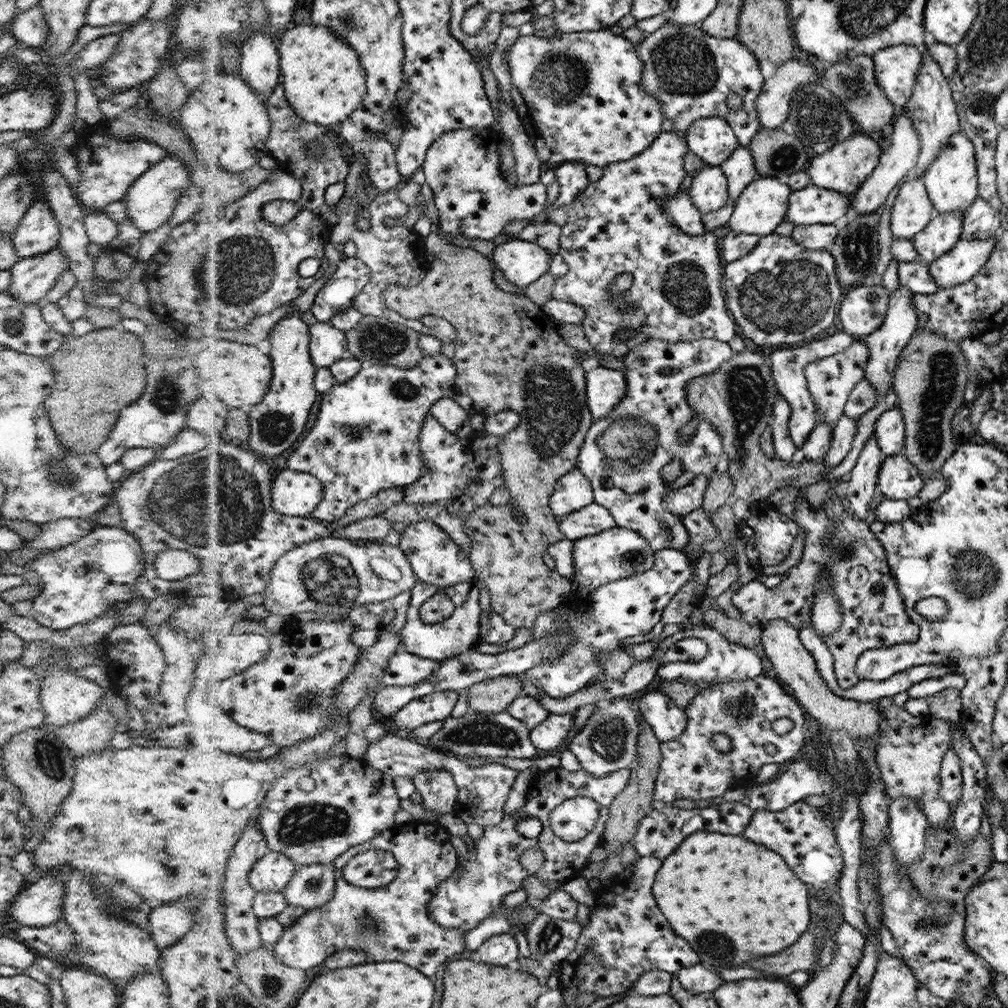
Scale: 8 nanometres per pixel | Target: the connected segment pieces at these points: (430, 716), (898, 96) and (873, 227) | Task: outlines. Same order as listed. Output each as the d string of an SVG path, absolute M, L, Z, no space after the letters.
M440 691L412 701L390 721L390 727L399 734L410 734L428 722L446 721L454 714L459 700L457 691Z
M899 44L883 48L871 57L878 85L892 103L903 109L910 102L918 82L919 70L923 66L922 49Z
M880 210L872 213L860 213L852 216L846 226L842 228L834 239L834 244L828 249L834 263L836 263L836 275L840 285L852 287L869 280L876 271L879 258L878 224L880 224Z

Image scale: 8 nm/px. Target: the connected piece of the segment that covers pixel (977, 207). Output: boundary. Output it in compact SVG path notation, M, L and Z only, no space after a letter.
M982 197L972 203L971 208L964 213L962 239L990 239L1000 228L1001 212L991 206Z

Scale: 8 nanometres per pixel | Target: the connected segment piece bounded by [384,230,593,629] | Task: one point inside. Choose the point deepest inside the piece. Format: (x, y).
(510, 356)

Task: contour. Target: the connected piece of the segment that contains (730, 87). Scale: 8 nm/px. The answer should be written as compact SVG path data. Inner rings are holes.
M668 21L658 31L642 39L642 43L636 47L645 65L644 88L664 106L664 113L671 123L672 131L686 132L695 120L716 116L728 121L741 146L749 146L761 129L757 101L766 82L760 73L758 58L747 45L734 38L715 38L697 25L677 26ZM732 92L742 95L744 99L739 112L732 112L726 104L726 97Z

